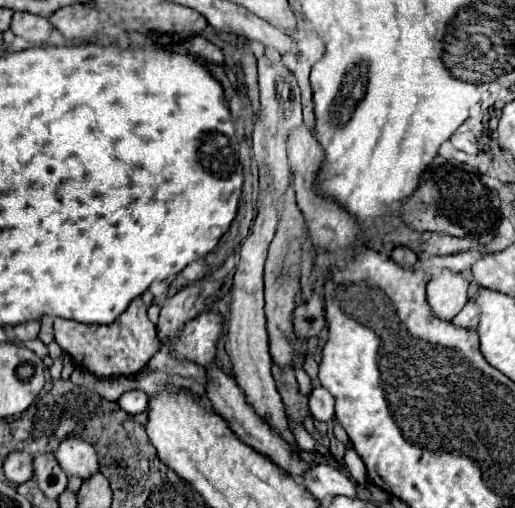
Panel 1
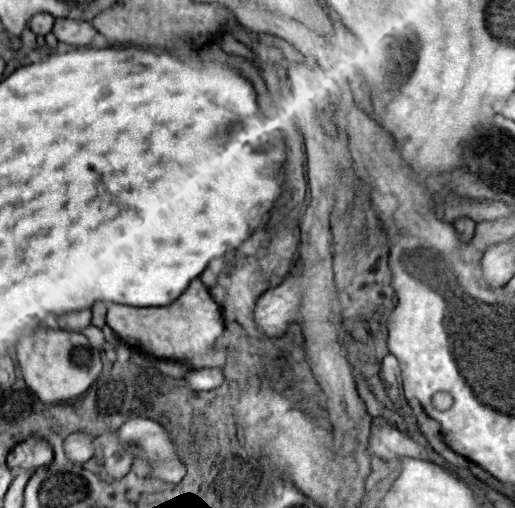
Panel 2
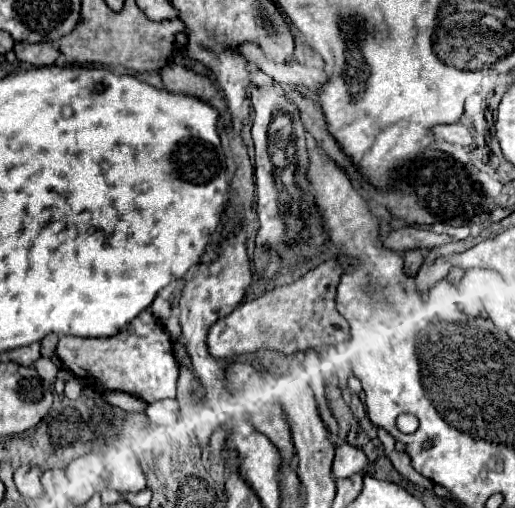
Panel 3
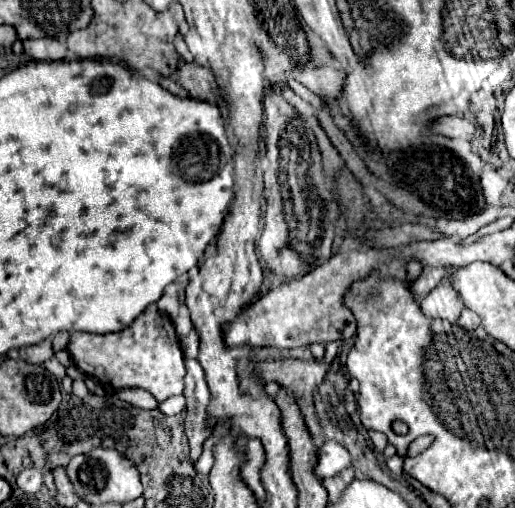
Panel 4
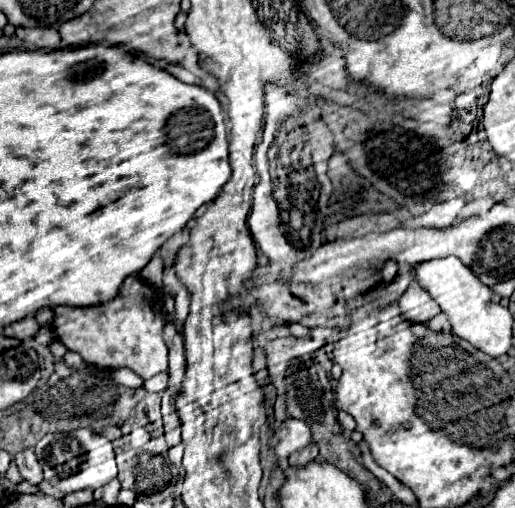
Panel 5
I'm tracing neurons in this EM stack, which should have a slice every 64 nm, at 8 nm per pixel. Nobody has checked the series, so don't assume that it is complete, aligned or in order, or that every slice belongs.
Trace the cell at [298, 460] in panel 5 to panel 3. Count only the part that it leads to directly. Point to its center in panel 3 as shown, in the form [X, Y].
[349, 490]

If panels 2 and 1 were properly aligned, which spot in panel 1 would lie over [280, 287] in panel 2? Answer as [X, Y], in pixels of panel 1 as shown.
[212, 312]

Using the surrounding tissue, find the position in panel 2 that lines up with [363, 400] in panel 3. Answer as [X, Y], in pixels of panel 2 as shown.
[398, 377]

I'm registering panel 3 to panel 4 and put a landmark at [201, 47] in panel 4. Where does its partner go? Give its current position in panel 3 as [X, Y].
[194, 50]

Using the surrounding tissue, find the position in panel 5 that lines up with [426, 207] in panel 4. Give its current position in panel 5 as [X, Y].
[406, 197]

